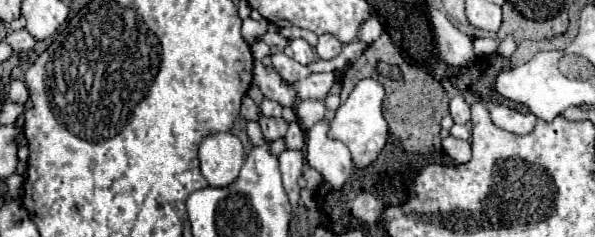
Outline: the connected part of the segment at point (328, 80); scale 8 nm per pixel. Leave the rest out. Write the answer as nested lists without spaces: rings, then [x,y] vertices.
[[[314,73],[314,75],[294,83],[296,95],[298,95],[298,99],[320,99],[320,97],[326,97],[330,87],[334,85],[334,81],[336,81],[334,73]]]

